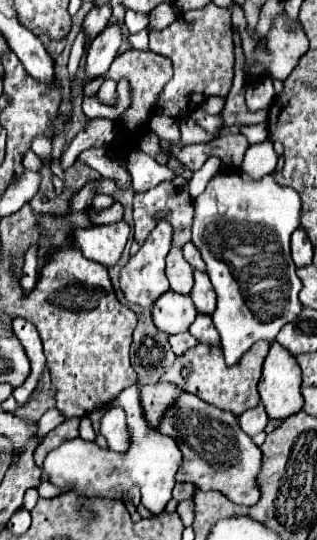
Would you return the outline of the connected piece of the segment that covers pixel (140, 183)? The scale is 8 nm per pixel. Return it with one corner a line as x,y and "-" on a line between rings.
140,150
128,154
126,168
132,176
132,186
136,192
142,192
142,190
148,190
160,182
172,180
174,176
181,176
189,180
189,175
192,175
192,171
185,166
176,170
166,168
166,165
158,164
156,160
152,160
148,154
142,154

